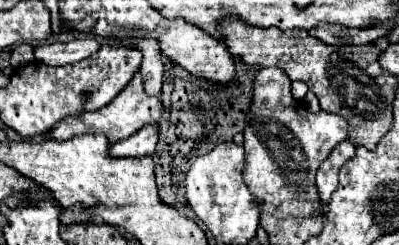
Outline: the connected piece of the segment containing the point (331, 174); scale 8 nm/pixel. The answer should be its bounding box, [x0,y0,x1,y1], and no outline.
[316,140,356,206]

